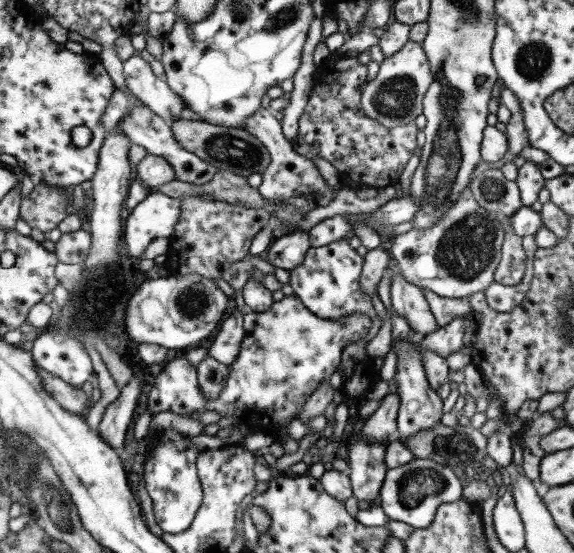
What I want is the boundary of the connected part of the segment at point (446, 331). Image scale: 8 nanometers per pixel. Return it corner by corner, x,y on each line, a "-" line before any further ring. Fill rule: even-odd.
464,317
454,318
450,320
446,326
438,327
438,330
427,333
425,337
421,337
417,341
418,345
424,346
426,350
434,350
434,354
446,358
450,352
456,352
462,348
462,333

